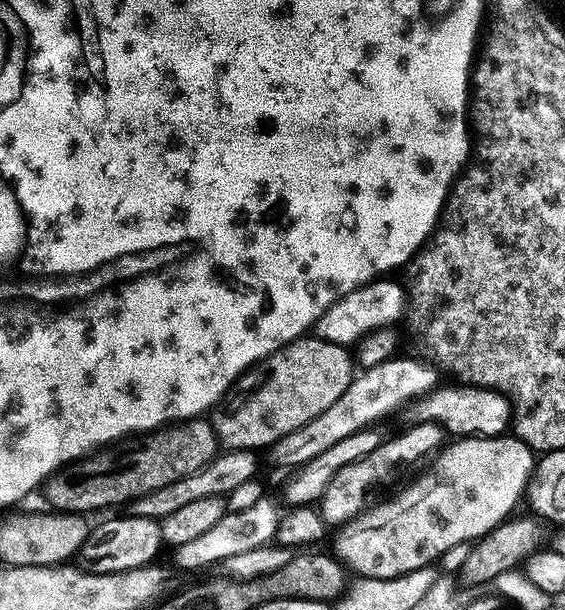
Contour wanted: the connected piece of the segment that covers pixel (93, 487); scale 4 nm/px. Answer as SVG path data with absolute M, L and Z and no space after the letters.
M206 418L185 419L174 425L160 427L142 436L136 447L124 451L103 449L98 453L80 459L56 471L45 484L47 499L57 511L72 513L92 513L102 507L115 507L139 499L142 495L153 493L172 481L181 481L189 473L197 473L209 461L213 461L221 444L215 435L215 427Z

